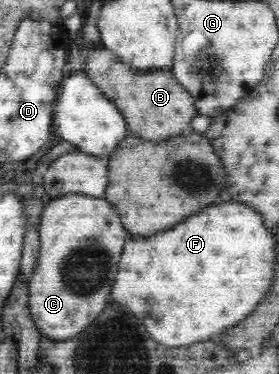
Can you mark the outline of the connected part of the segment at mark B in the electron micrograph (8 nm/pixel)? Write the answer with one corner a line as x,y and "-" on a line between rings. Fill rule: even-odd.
91,49
84,52
85,64
83,72
95,83
99,90
107,98
114,102
114,105
127,114
127,122
131,122
131,134
158,143
181,134
191,120
198,114
198,109
194,105
194,98
177,82
172,72
150,72
139,69
127,70
127,66
119,66
111,54
107,54
107,49

